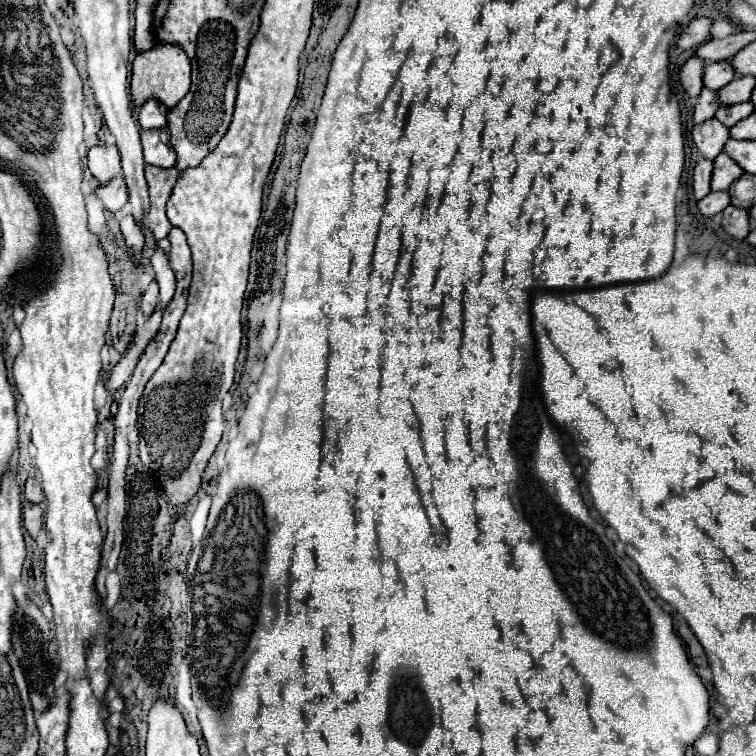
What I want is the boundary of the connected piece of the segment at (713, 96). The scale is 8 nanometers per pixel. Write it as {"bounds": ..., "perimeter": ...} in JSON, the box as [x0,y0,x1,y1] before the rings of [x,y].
{"bounds":[693,89,721,123],"perimeter":[[[703,89],[699,95],[699,101],[695,105],[695,113],[693,113],[693,121],[695,123],[703,123],[707,119],[711,119],[717,109],[721,107],[721,101],[717,101],[717,91],[713,89]]]}

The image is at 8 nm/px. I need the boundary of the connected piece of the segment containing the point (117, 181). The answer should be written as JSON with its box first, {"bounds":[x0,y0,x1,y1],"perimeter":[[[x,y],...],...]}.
{"bounds":[95,177,127,213],"perimeter":[[[115,177],[107,185],[97,187],[95,195],[101,199],[101,203],[105,205],[105,209],[109,209],[111,213],[119,211],[127,203],[127,187],[125,187],[123,177]]]}

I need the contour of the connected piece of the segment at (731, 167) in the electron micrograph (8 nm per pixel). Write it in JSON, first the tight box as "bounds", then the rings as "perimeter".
{"bounds":[711,153,743,191],"perimeter":[[[721,153],[719,157],[715,157],[713,163],[715,163],[715,169],[711,179],[711,191],[729,189],[729,185],[743,175],[743,169],[727,153]]]}

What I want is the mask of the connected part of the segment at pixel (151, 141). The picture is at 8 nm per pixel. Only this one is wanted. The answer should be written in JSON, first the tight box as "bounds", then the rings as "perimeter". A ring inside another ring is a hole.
{"bounds":[141,129,175,169],"perimeter":[[[159,129],[141,131],[141,145],[143,145],[143,157],[149,165],[163,169],[175,167],[175,151],[171,143],[161,137]]]}

